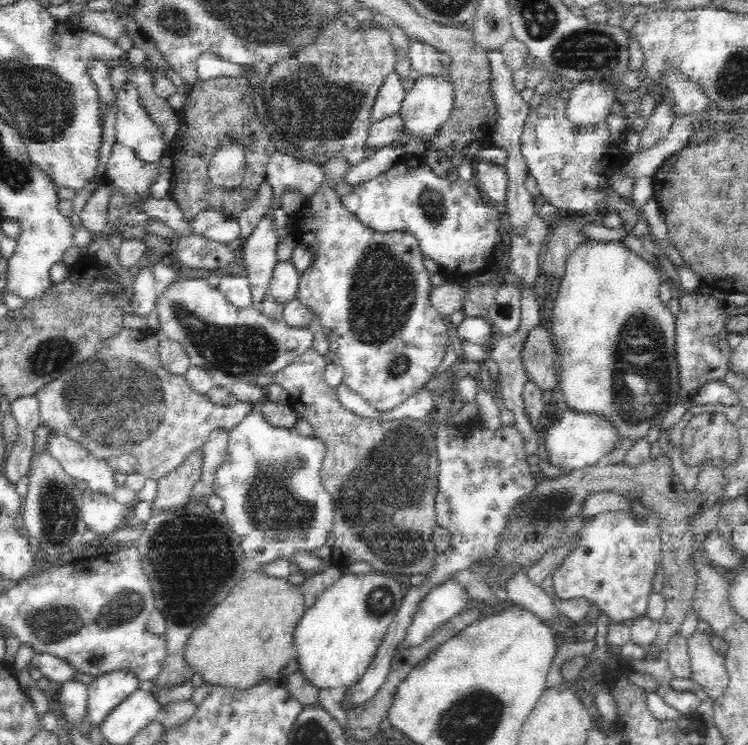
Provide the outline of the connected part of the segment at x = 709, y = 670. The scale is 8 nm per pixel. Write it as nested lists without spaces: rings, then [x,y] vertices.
[[[698,630],[688,638],[688,654],[692,666],[690,678],[702,686],[702,690],[708,694],[708,700],[716,700],[726,692],[730,676],[724,656],[714,652],[710,640],[712,636]]]

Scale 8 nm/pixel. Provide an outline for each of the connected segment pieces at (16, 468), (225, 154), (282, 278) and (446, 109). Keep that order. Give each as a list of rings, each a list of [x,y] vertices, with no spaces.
[[[38,394],[16,398],[10,408],[12,416],[18,422],[18,444],[10,450],[6,462],[4,462],[4,476],[16,484],[22,476],[28,474],[32,466],[34,456],[34,432],[40,428],[40,402],[36,398]]]
[[[224,146],[208,162],[208,178],[222,190],[236,190],[242,186],[246,174],[246,150],[242,146]]]
[[[288,260],[288,262],[278,262],[272,274],[272,282],[270,282],[270,296],[276,300],[276,304],[280,304],[282,308],[292,304],[292,300],[298,296],[298,286],[300,286],[300,272],[296,270],[296,266]]]
[[[446,70],[442,74],[442,78],[438,76],[420,76],[416,80],[416,84],[406,92],[406,98],[402,102],[402,108],[400,108],[400,116],[402,116],[402,124],[404,124],[404,134],[406,134],[406,140],[410,136],[420,136],[422,140],[430,140],[434,138],[442,126],[450,120],[452,116],[452,110],[454,110],[454,86],[452,86],[452,80],[450,80],[450,72]]]

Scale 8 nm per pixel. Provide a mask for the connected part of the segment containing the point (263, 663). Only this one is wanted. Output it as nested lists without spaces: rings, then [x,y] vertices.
[[[260,568],[256,572],[242,572],[242,580],[230,590],[208,618],[190,634],[184,658],[194,674],[200,674],[210,688],[234,688],[248,690],[268,680],[282,680],[282,670],[294,660],[294,628],[308,610],[300,586],[288,584],[288,580],[266,576]]]

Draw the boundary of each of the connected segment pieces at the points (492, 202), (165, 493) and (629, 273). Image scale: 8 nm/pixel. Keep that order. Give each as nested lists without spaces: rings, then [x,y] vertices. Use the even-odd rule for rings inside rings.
[[[482,162],[478,164],[474,184],[478,186],[478,192],[482,200],[486,200],[488,206],[504,210],[508,206],[508,176],[504,166],[492,164],[492,162]]]
[[[202,450],[192,452],[184,464],[166,474],[158,480],[158,496],[152,504],[152,514],[156,512],[168,512],[172,508],[180,508],[192,500],[194,486],[202,478],[202,466],[204,466],[204,454]]]
[[[622,240],[620,242],[584,242],[574,252],[568,254],[566,270],[564,270],[562,284],[560,284],[560,290],[558,290],[558,298],[554,302],[552,340],[554,340],[554,348],[558,352],[558,370],[560,370],[558,392],[562,392],[568,410],[584,412],[584,414],[596,414],[596,416],[602,416],[602,418],[610,420],[618,430],[618,436],[620,436],[618,444],[622,444],[624,440],[632,440],[632,442],[644,440],[644,436],[652,428],[662,424],[666,412],[672,410],[672,406],[676,406],[676,400],[678,400],[680,378],[678,378],[678,362],[676,362],[676,318],[672,316],[670,308],[664,306],[664,302],[660,298],[662,280],[664,278],[662,278],[660,270],[654,268],[652,264],[648,264],[646,260],[642,260],[636,252],[628,250]]]

